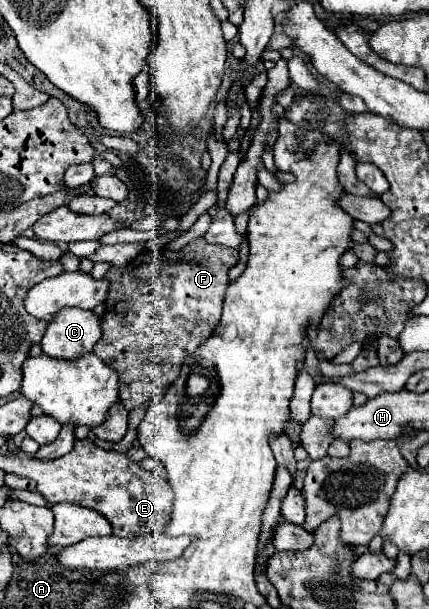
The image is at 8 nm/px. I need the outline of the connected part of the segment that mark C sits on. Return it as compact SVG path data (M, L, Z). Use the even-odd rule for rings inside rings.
M62 307L46 327L40 341L42 351L56 359L76 359L92 351L100 339L100 317L92 311L80 311L78 307Z

